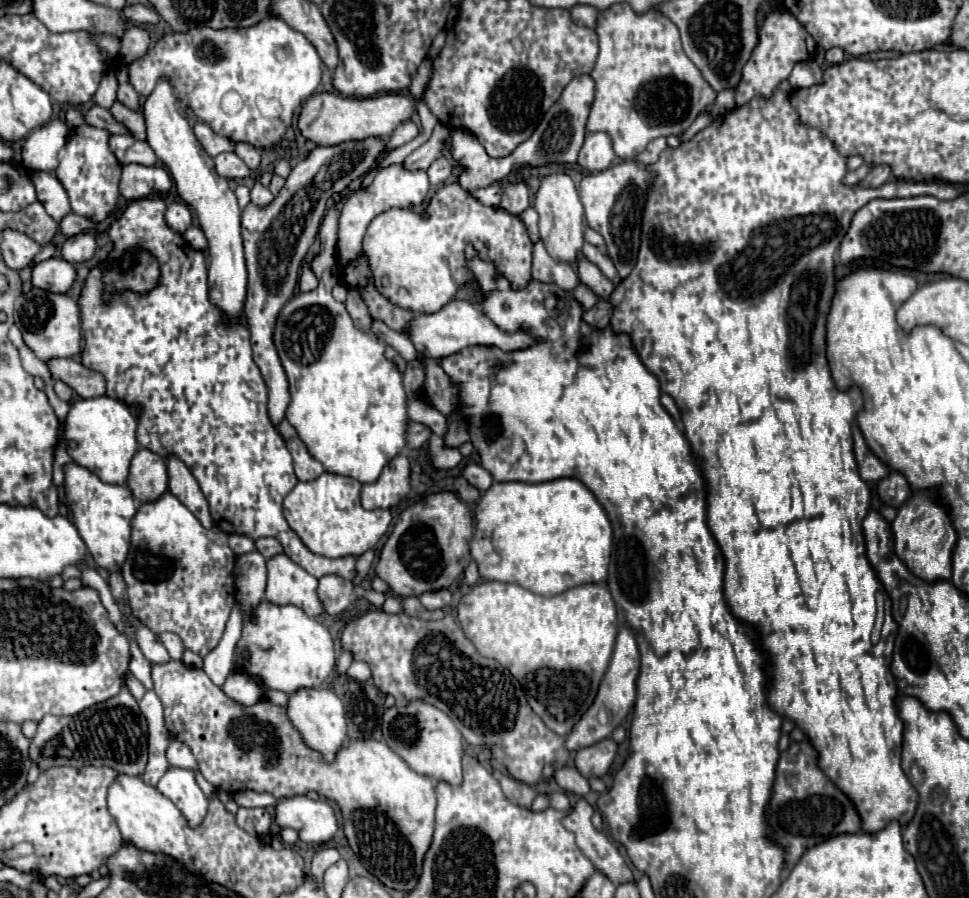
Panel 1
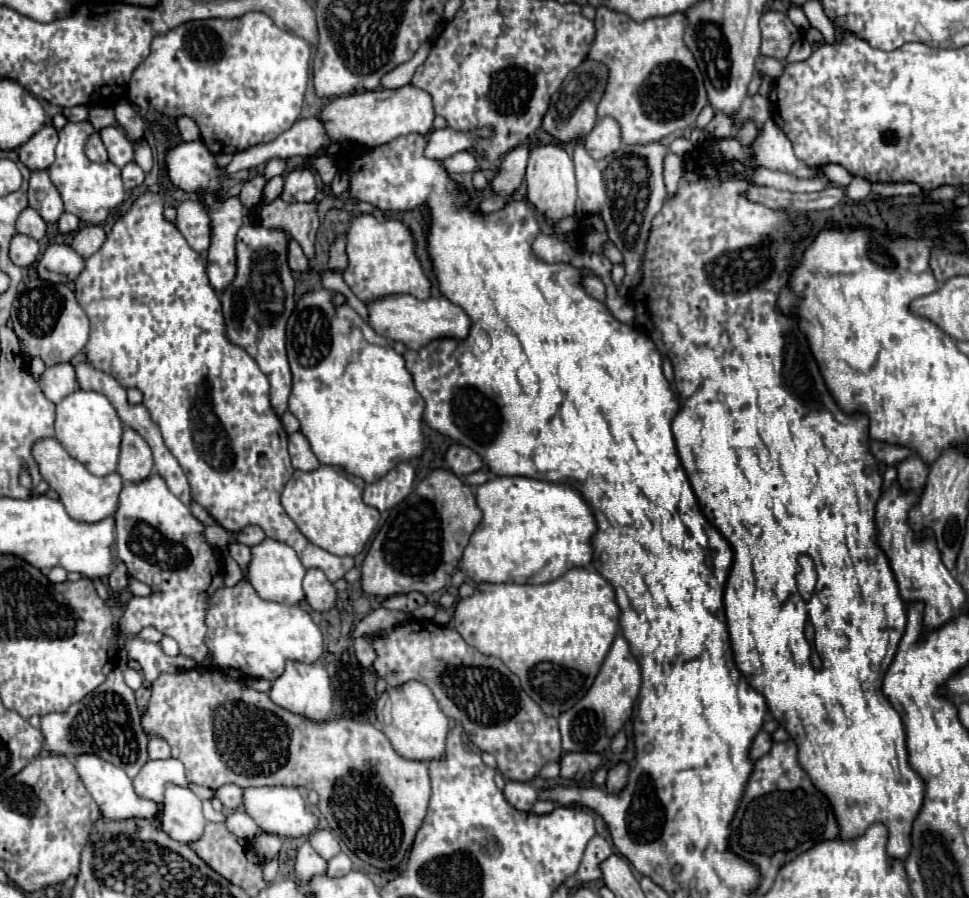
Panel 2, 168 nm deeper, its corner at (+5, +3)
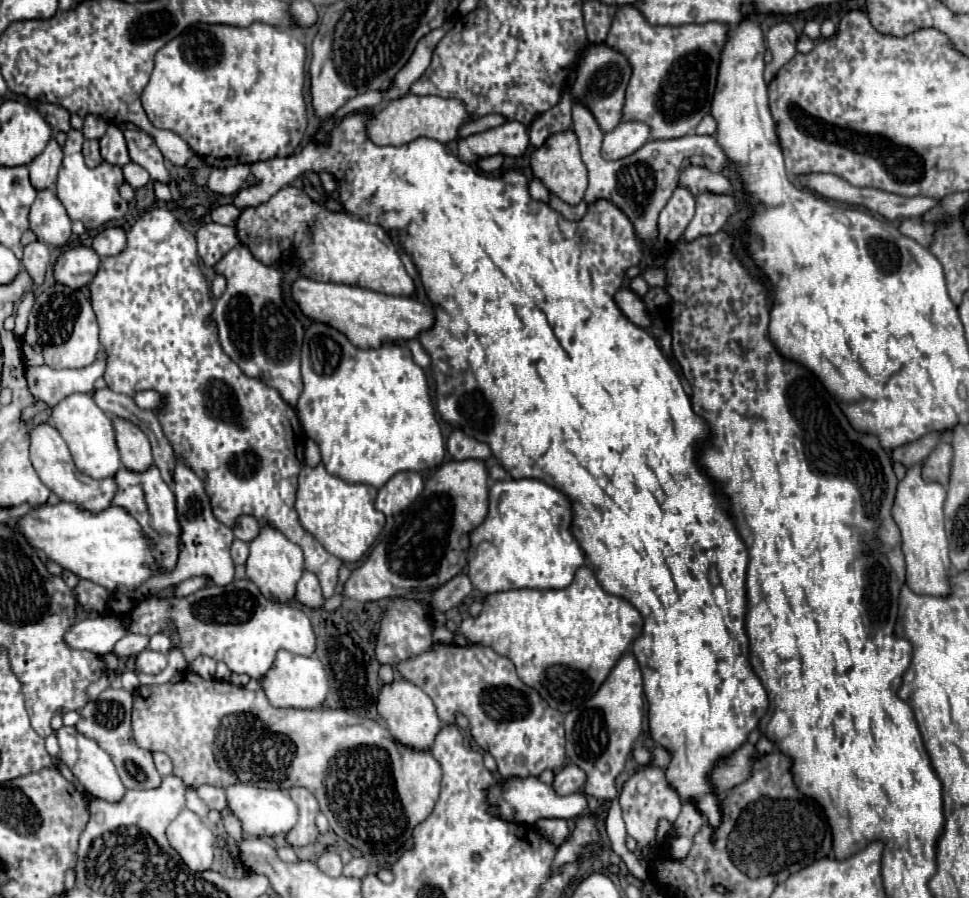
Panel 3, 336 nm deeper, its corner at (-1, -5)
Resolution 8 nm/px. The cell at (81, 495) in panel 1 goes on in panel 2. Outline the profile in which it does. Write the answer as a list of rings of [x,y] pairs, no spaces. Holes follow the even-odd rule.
[[[39,439],[35,441],[33,449],[31,449],[33,459],[39,465],[41,477],[47,481],[47,485],[57,491],[59,499],[65,505],[65,511],[69,513],[69,517],[73,517],[75,521],[87,521],[87,523],[95,523],[101,521],[103,517],[115,515],[115,505],[119,499],[119,493],[123,489],[123,479],[119,477],[119,473],[109,473],[105,477],[95,477],[91,475],[85,465],[81,465],[79,461],[75,461],[57,439]]]

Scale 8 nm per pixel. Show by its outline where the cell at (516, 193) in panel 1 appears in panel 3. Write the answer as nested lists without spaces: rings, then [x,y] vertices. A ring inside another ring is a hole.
[[[571,73],[571,77],[569,77],[569,83],[567,83],[565,93],[563,93],[563,99],[561,99],[561,105],[555,105],[553,109],[545,111],[543,115],[539,115],[531,123],[529,139],[531,139],[531,147],[533,149],[539,149],[547,141],[549,135],[563,133],[563,131],[569,131],[571,129],[571,97],[569,97],[569,85],[573,83],[573,79],[575,79],[575,73]]]

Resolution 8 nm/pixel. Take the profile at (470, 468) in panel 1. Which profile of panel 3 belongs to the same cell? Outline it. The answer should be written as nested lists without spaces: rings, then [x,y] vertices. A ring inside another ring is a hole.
[[[455,429],[447,441],[447,451],[455,461],[465,461],[465,457],[481,457],[481,461],[489,461],[491,451],[485,443],[479,443],[459,429]]]

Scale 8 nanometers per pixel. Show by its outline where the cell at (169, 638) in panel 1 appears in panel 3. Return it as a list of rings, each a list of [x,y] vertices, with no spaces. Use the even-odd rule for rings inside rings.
[[[127,633],[117,645],[115,645],[115,655],[121,657],[121,655],[135,655],[143,649],[147,649],[149,645],[149,637],[145,635],[135,635],[135,633]]]

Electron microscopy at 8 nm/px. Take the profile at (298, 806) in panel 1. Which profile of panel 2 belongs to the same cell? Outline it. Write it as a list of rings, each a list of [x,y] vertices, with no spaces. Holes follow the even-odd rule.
[[[247,787],[243,789],[243,807],[263,833],[277,833],[281,837],[303,837],[317,827],[317,817],[307,809],[307,801],[303,801],[303,795],[297,787]]]

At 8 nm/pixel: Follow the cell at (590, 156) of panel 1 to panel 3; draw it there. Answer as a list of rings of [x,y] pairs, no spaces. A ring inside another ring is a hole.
[[[637,121],[619,123],[613,131],[605,133],[601,155],[605,159],[623,159],[635,153],[647,141],[649,141],[649,127],[645,123]]]

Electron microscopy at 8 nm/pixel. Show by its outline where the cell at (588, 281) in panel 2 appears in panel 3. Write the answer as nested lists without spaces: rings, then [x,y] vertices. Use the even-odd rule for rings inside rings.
[[[627,287],[619,289],[615,293],[615,301],[617,301],[617,307],[621,309],[621,313],[635,325],[639,327],[649,327],[649,317],[645,313],[645,307],[643,307],[643,301],[639,295],[635,295],[633,291],[629,291]]]

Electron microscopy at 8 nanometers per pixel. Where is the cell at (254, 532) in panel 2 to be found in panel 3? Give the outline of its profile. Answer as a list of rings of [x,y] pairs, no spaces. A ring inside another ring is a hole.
[[[249,515],[239,517],[237,525],[233,527],[235,537],[237,537],[237,539],[241,539],[241,541],[245,541],[245,543],[251,543],[251,541],[259,535],[259,531],[261,531],[259,521],[257,521],[255,517],[249,517]]]

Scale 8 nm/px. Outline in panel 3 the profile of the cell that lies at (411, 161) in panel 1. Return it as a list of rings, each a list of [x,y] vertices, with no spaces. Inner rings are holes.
[[[503,123],[495,129],[475,133],[471,137],[457,141],[457,157],[465,163],[475,163],[489,155],[523,155],[529,147],[529,133],[527,129],[517,123]]]

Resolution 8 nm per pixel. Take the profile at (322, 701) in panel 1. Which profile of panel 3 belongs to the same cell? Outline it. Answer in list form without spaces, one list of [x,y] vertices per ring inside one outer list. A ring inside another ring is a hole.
[[[279,651],[273,669],[261,681],[263,691],[273,707],[293,707],[293,709],[319,709],[323,707],[329,693],[329,679],[323,663],[315,657],[301,657],[289,651]]]

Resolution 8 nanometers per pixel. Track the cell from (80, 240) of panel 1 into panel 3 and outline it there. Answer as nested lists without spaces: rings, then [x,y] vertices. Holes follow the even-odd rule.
[[[107,227],[99,235],[95,235],[91,247],[99,257],[117,255],[125,247],[125,231],[119,227]]]

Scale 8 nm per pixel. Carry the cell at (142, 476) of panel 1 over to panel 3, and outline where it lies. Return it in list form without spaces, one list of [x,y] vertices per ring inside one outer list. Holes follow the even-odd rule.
[[[113,419],[113,423],[115,423],[115,433],[117,433],[121,465],[135,473],[147,471],[153,465],[153,455],[151,455],[151,445],[149,445],[147,435],[129,421]]]

